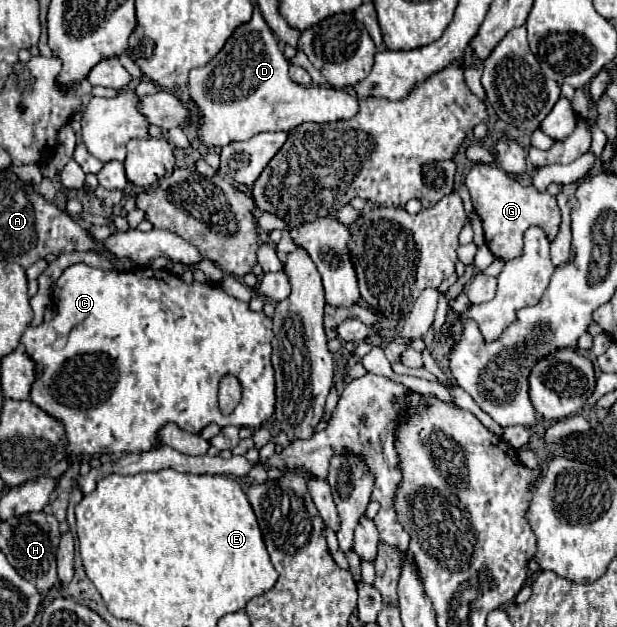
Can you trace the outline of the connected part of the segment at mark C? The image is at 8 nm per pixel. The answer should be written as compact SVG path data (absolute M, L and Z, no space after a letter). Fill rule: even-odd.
M74 263L56 281L54 305L56 305L56 317L50 321L44 321L40 327L26 329L22 335L22 345L26 347L26 355L36 363L36 373L38 373L40 383L44 383L42 385L44 391L62 405L68 405L68 407L78 405L78 409L84 413L84 437L86 439L84 437L68 439L68 449L66 449L68 463L78 463L82 457L92 457L98 453L100 455L102 453L108 453L108 455L112 455L112 453L146 453L150 449L156 449L158 433L168 423L176 423L182 431L200 435L200 431L210 423L218 423L222 427L234 425L234 427L258 429L262 423L266 423L274 417L274 369L270 365L272 319L266 317L264 311L250 311L248 303L234 299L220 285L200 283L200 281L194 281L192 285L188 285L170 271L152 271L150 267L138 267L136 271L134 269L104 271L104 269L88 267L84 263ZM224 375L234 375L242 385L242 399L230 415L220 413L220 407L218 407L218 385Z

